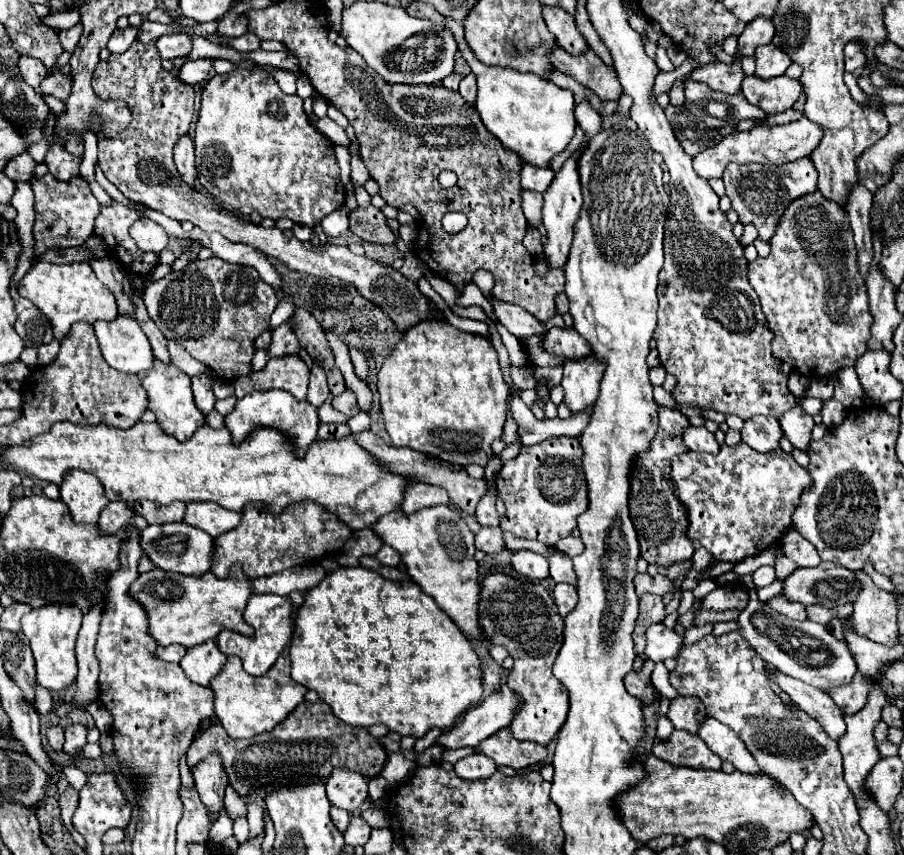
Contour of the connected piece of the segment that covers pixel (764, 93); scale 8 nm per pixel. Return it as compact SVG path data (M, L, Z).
M750 75L742 81L742 93L766 115L776 115L790 109L800 99L802 85L800 81L786 75L780 75L776 79L760 79L756 75Z

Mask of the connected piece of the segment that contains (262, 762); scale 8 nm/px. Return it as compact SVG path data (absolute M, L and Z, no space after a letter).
M324 701L298 705L276 729L250 739L232 739L224 733L224 727L212 717L208 729L200 731L188 749L188 767L198 765L208 753L220 753L228 783L240 795L248 797L250 791L268 787L272 791L280 787L300 787L312 783L324 783L334 767L354 769L364 777L376 777L384 769L384 747L362 727L350 727L340 723Z

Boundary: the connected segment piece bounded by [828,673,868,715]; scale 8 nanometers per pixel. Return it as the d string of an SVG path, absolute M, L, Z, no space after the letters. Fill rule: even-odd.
M856 673L856 677L852 679L852 683L848 687L840 687L840 689L832 689L828 691L830 697L834 699L834 703L842 709L844 715L852 715L856 711L860 711L866 705L866 695L868 695L868 685L866 681L860 677L860 673Z

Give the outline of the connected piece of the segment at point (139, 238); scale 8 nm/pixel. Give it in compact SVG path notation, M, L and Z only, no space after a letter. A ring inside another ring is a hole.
M142 217L140 221L136 221L132 225L130 237L136 241L136 245L142 251L160 253L160 251L164 251L168 247L168 235L166 235L166 231L158 223L154 223L154 221L146 219L146 217Z

